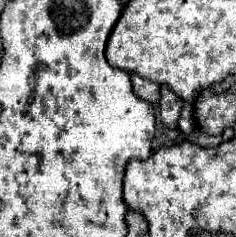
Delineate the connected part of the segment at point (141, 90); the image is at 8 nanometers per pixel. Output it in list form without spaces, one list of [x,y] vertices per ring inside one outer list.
[[[131,74],[131,82],[133,82],[133,92],[145,100],[145,102],[151,102],[151,104],[157,104],[159,102],[159,84],[151,82],[151,80],[145,80],[137,74]]]

